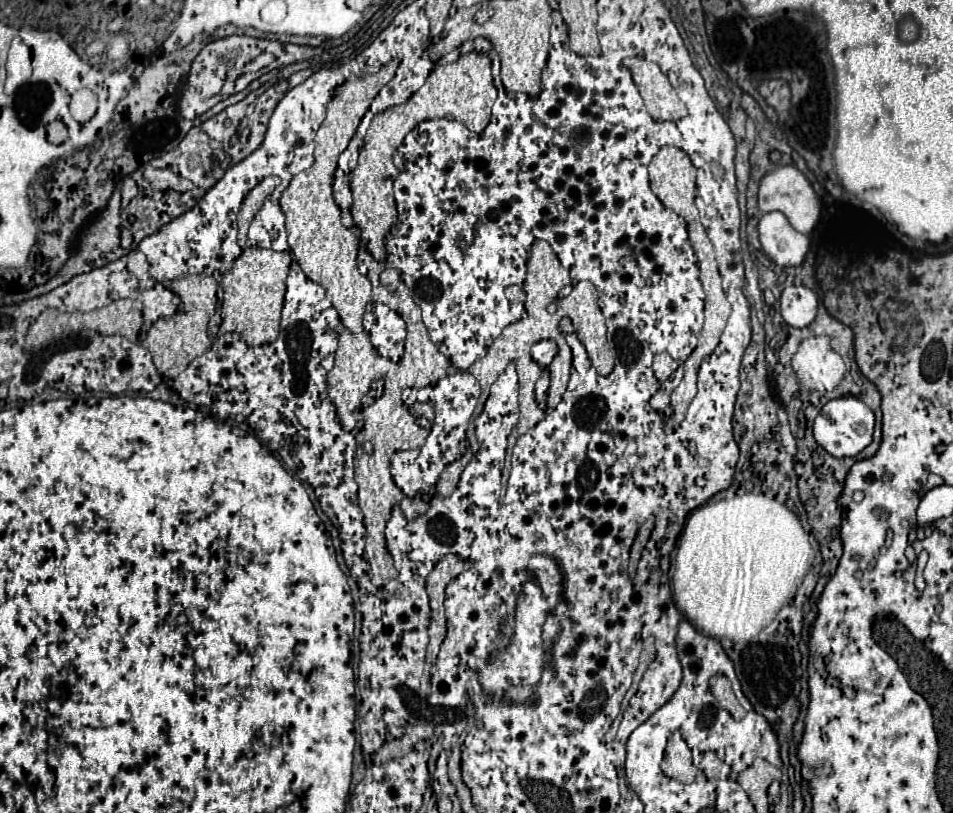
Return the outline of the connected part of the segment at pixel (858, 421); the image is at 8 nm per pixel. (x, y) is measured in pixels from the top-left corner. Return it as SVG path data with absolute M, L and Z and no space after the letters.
M852 395L828 401L820 409L820 413L814 421L814 439L818 441L820 447L824 447L834 457L854 457L854 455L858 455L866 445L870 445L872 431L874 431L872 409L866 403L862 403L858 397L852 397Z

